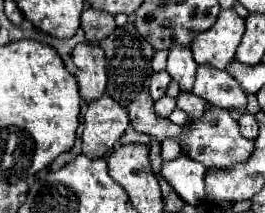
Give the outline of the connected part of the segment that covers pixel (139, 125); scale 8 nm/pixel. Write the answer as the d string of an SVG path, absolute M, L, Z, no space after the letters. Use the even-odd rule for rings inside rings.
M126 24L122 28L116 28L106 40L100 42L100 48L106 52L106 62L108 62L108 86L106 86L106 94L110 98L114 98L116 102L124 104L124 108L128 110L130 116L130 124L134 130L154 136L158 142L166 140L166 138L176 138L178 144L182 144L182 140L178 140L178 136L182 136L182 126L172 124L168 118L160 118L154 114L154 102L148 94L146 84L150 84L150 76L152 76L152 56L154 50L152 46L138 36L136 28L132 24Z

